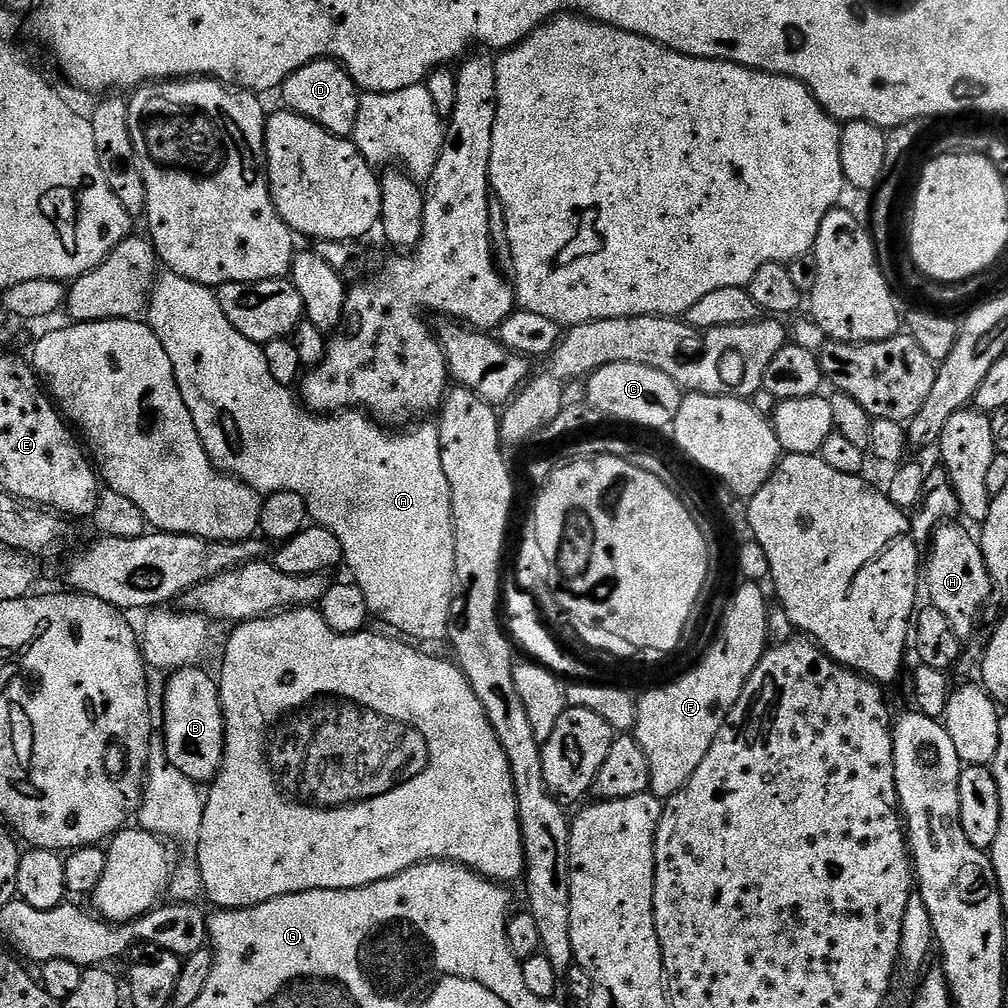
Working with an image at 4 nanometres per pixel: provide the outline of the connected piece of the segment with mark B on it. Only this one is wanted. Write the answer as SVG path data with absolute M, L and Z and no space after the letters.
M189 666L178 668L167 677L168 685L164 688L164 741L162 747L168 760L186 778L190 778L198 786L211 785L215 780L218 770L222 766L224 757L224 715L220 701L220 686L208 672L203 672L203 667Z

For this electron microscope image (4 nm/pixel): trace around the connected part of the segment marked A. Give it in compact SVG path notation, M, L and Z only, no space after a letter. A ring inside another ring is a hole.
M172 276L171 279L168 279L169 281L163 280L159 281L158 292L164 296L156 294L149 299L146 309L146 323L154 330L158 342L162 342L162 350L166 350L166 354L170 354L170 366L174 366L174 378L178 382L182 402L186 402L186 410L190 410L190 418L194 418L194 430L198 430L198 438L202 438L202 446L212 460L212 465L219 472L224 472L227 476L232 476L234 479L242 481L246 486L250 486L255 492L298 494L298 498L302 498L302 502L306 502L309 517L319 527L330 530L330 534L334 534L334 538L338 538L344 551L343 563L348 564L348 572L352 575L349 577L358 586L358 590L362 590L369 613L375 619L377 616L382 623L389 624L393 628L391 631L401 637L411 638L413 641L440 639L443 641L448 634L452 598L456 595L456 531L452 521L450 482L446 482L446 470L442 470L439 427L435 423L420 422L407 430L388 431L377 424L371 416L360 410L345 410L332 415L309 412L289 385L279 384L270 375L270 366L266 366L266 354L263 347L255 344L250 338L246 338L246 334L238 334L238 330L234 330L234 326L230 326L230 318L226 318L226 314L222 314L222 306L218 302L216 292L209 285L199 284L181 276Z

